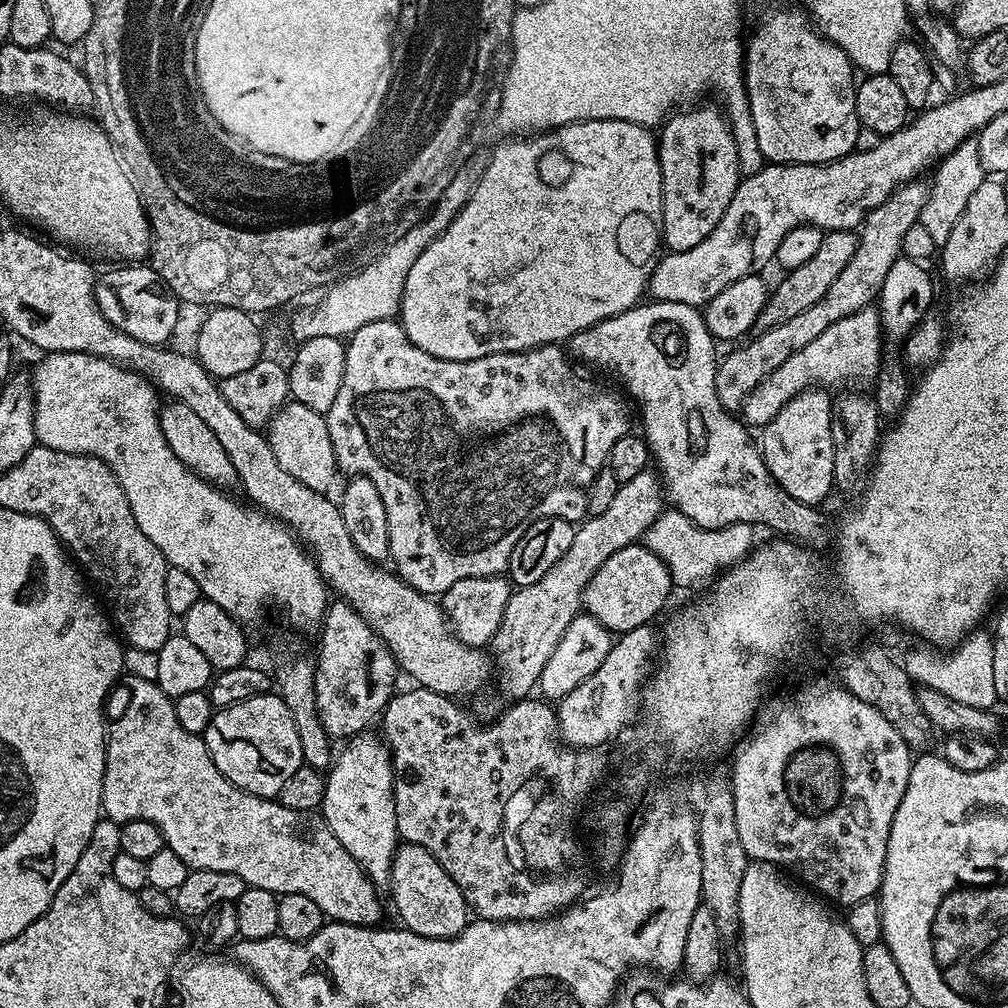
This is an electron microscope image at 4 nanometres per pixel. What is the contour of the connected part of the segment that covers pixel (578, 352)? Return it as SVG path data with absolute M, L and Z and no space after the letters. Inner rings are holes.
M641 302L614 318L606 318L574 334L570 347L573 352L571 355L576 355L582 363L593 364L604 372L613 372L625 388L623 391L636 399L640 416L644 419L642 435L648 441L651 459L658 469L663 495L675 511L690 518L699 528L761 524L764 528L773 528L776 531L773 533L791 538L795 543L812 550L822 547L827 540L829 543L830 528L828 532L828 524L820 513L821 509L798 502L798 498L790 498L790 494L778 486L774 474L770 474L766 466L763 454L754 443L753 433L729 409L722 406L714 386L718 344L708 333L700 308L691 308L682 302Z

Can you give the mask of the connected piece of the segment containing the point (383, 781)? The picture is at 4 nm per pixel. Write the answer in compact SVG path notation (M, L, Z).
M365 730L351 737L344 749L339 749L333 759L332 767L327 769L324 781L324 802L322 815L330 830L334 830L334 838L342 842L346 854L354 858L360 867L377 886L387 885L391 881L394 854L398 847L396 831L396 803L394 802L394 770L392 769L392 754L388 745L372 730Z

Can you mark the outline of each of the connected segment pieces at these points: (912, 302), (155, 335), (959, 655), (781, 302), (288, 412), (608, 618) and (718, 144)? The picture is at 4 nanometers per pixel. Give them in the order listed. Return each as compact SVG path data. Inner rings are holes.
M903 258L898 260L893 266L892 272L886 276L883 290L876 299L886 353L881 359L880 368L872 384L872 397L876 403L876 409L886 418L890 415L892 417L897 415L910 395L910 383L908 384L908 378L903 372L905 369L897 352L901 349L901 343L907 339L916 324L920 323L929 313L927 310L934 298L932 280L923 268L925 267L919 261L907 261ZM894 351L896 351L896 356L892 353Z
M132 262L127 266L112 266L109 272L100 272L94 286L94 298L98 302L98 310L122 334L130 338L138 338L138 342L167 345L168 340L176 332L176 323L180 320L182 302L162 282L162 274L158 274L144 262Z
M982 628L976 629L963 642L948 651L934 649L928 644L918 646L920 647L910 651L902 662L907 676L913 683L937 690L946 698L978 709L991 709L997 703L998 694L994 681L994 648L989 631Z
M852 230L824 232L822 246L818 246L818 251L804 265L785 271L783 273L784 281L777 288L771 289L766 306L762 308L762 314L758 314L756 319L755 331L762 333L774 326L782 326L786 322L790 322L790 318L802 314L802 310L810 310L810 306L814 306L814 302L818 302L818 298L822 298L822 294L826 294L826 290L830 290L834 278L838 278L838 274L842 274L846 262L850 262L850 258L854 258L856 237L857 233Z
M289 402L276 411L276 416L267 426L266 435L270 450L274 450L274 458L278 458L278 466L282 466L286 474L294 474L302 486L310 486L310 490L315 492L329 491L328 487L338 477L338 469L328 421L321 413L310 410L310 406Z
M637 542L618 550L618 554L610 554L610 558L594 570L594 578L590 578L584 591L582 608L587 615L602 622L609 632L619 634L643 624L651 625L671 592L674 592L672 576L662 558Z
M708 104L692 108L689 112L680 111L684 110L673 111L663 121L656 146L662 170L662 244L668 252L681 252L698 246L698 242L702 242L702 238L706 238L706 234L710 234L718 222L722 222L722 214L726 214L726 206L730 206L730 198L734 198L734 190L738 190L742 179L738 146L734 142L732 125L723 111Z

